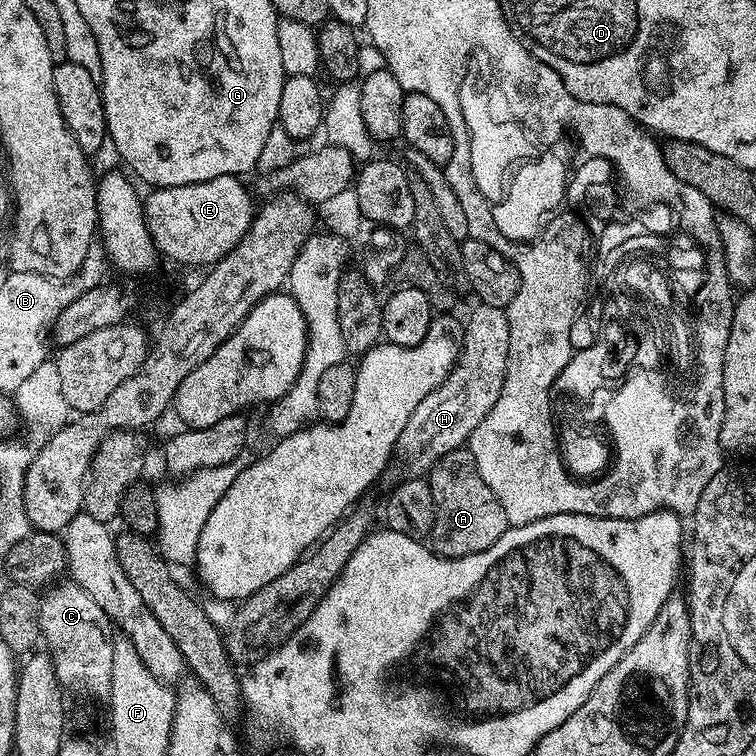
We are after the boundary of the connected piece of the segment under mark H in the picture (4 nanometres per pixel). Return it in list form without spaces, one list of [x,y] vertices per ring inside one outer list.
[[[477,303],[462,328],[460,356],[452,373],[435,388],[410,414],[412,424],[412,456],[402,456],[403,475],[420,478],[446,454],[465,447],[478,430],[478,422],[494,410],[498,394],[502,394],[510,354],[510,322],[507,311],[489,304]]]

